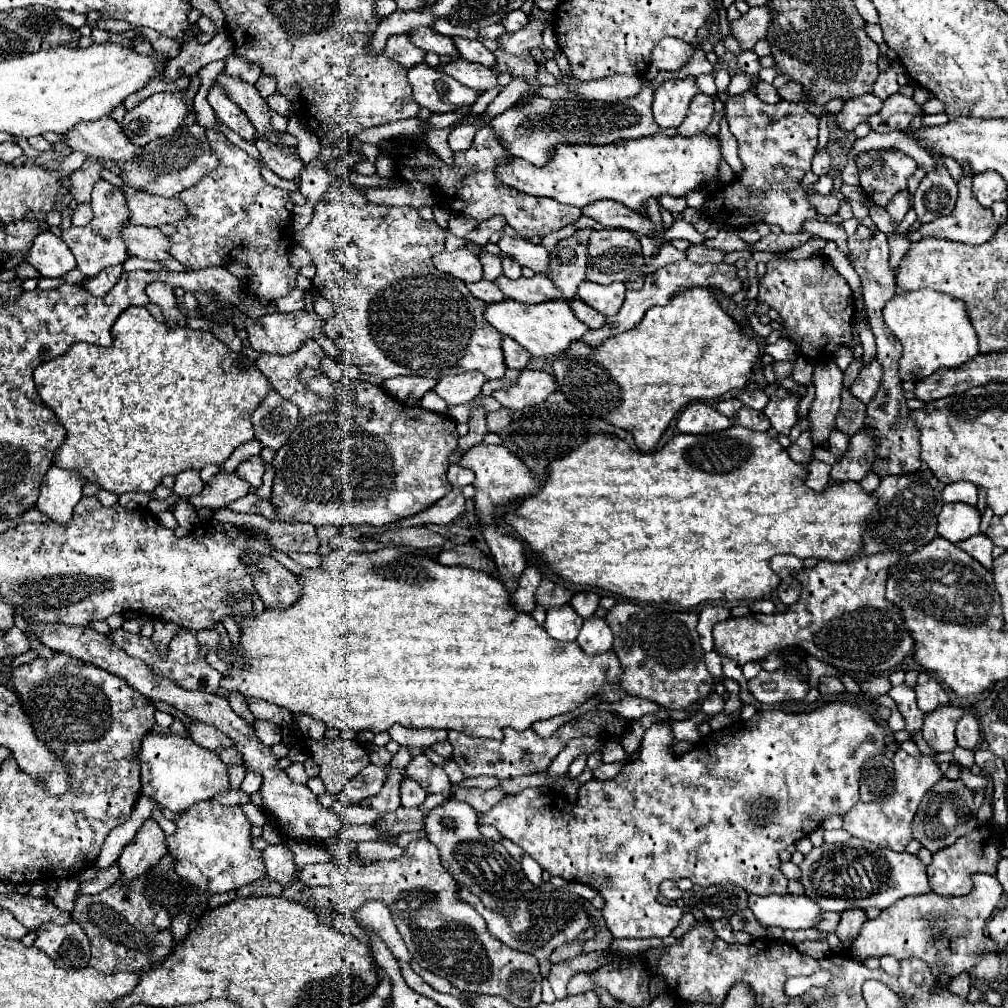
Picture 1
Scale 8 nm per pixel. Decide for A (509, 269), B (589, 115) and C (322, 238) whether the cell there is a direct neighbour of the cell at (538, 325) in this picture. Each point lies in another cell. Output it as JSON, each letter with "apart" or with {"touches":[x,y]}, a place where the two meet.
{"A":"apart","B":"apart","C":{"touches":[490,324]}}

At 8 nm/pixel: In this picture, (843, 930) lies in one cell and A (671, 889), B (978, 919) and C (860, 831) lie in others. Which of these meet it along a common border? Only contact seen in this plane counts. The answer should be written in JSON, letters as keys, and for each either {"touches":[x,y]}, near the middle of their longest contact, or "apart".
{"A":"apart","B":{"touches":[858,930]},"C":"apart"}

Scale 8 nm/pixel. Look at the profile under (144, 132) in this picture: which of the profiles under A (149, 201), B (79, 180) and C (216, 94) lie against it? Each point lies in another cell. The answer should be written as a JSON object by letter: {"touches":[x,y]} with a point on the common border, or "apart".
{"A":"apart","B":"apart","C":"apart"}

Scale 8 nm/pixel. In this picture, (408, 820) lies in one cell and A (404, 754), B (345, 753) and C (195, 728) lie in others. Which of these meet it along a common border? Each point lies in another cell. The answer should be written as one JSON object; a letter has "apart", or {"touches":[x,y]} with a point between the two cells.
{"A":"apart","B":"apart","C":"apart"}

